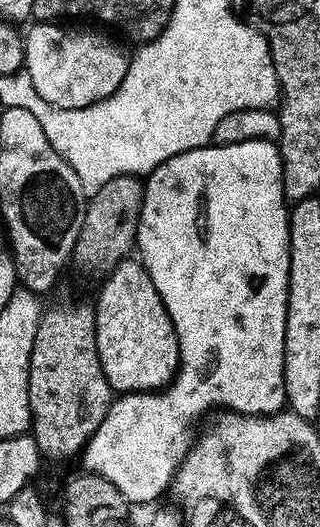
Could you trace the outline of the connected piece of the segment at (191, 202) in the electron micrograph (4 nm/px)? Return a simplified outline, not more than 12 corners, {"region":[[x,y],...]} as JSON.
{"region":[[276,141],[147,174],[136,249],[180,365],[83,468],[169,492],[207,409],[285,408]]}

